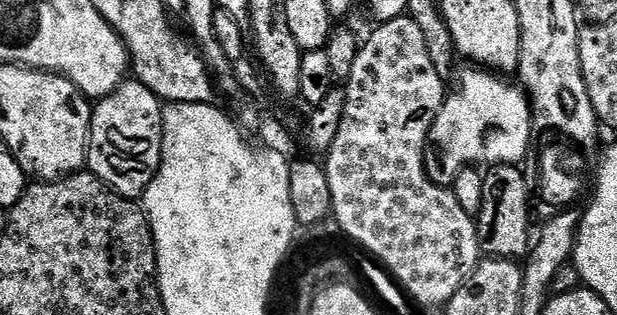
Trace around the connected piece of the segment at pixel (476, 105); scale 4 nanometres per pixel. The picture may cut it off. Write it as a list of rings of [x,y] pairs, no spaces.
[[[467,66],[455,84],[455,92],[446,93],[441,110],[431,123],[426,141],[421,148],[421,167],[433,183],[441,185],[442,188],[451,188],[457,174],[461,174],[465,166],[518,165],[526,161],[527,149],[531,143],[531,106],[522,87],[514,83],[511,85],[507,80],[510,79],[494,71],[484,70],[479,66]]]

